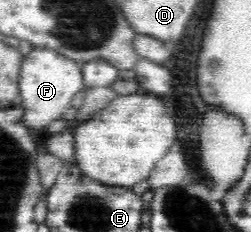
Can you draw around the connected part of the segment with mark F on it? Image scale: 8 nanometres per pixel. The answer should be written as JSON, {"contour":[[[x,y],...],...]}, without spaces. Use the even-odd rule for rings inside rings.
{"contour":[[[34,48],[30,54],[26,54],[21,62],[19,72],[19,94],[22,96],[21,108],[24,109],[22,122],[28,130],[42,130],[56,119],[60,119],[66,109],[70,108],[72,98],[76,92],[84,90],[84,75],[82,75],[81,63],[60,54],[60,51],[48,50],[48,48]]]}

